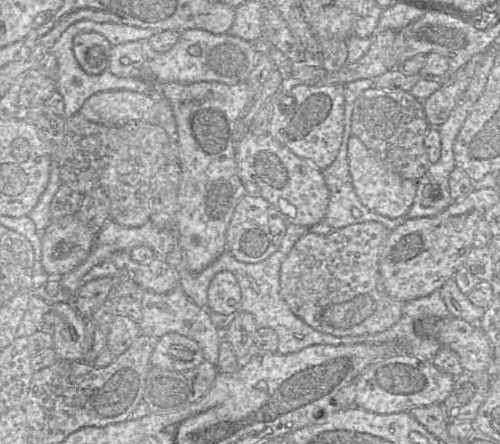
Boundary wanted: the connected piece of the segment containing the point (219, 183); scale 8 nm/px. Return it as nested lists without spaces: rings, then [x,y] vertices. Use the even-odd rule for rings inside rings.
[[[138,40],[112,46],[108,70],[118,77],[138,78],[155,87],[152,95],[163,96],[173,111],[179,146],[181,176],[177,184],[176,231],[188,269],[199,273],[213,263],[226,250],[226,231],[239,200],[247,193],[238,175],[235,159],[235,145],[238,140],[238,120],[250,103],[246,82],[236,85],[211,81],[195,83],[159,83],[149,72],[151,58],[148,40]]]

